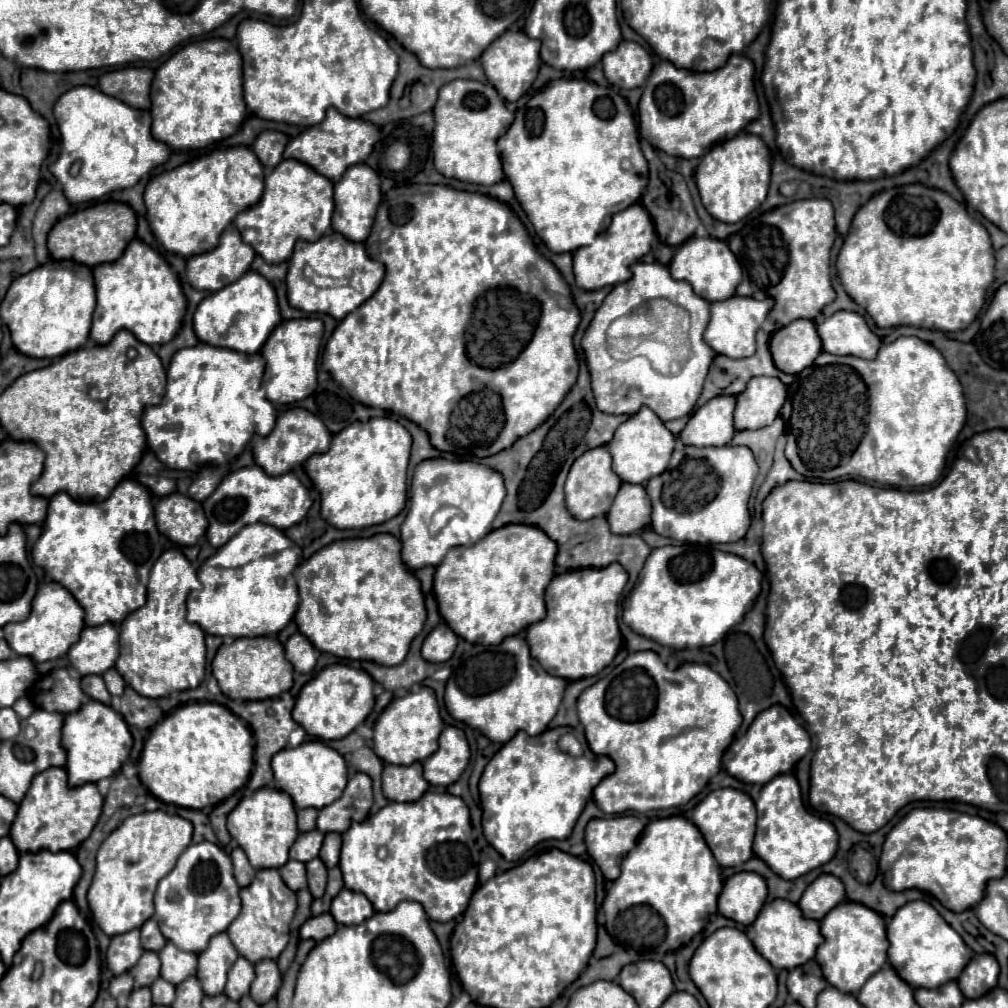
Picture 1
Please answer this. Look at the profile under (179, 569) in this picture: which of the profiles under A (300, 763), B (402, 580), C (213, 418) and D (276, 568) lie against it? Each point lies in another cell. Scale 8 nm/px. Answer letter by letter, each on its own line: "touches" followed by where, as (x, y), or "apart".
A: apart
B: apart
C: apart
D: touches (186, 604)

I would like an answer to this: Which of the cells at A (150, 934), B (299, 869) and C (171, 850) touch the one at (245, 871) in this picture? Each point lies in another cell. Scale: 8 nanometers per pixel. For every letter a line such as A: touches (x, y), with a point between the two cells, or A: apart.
A: apart
B: apart
C: apart

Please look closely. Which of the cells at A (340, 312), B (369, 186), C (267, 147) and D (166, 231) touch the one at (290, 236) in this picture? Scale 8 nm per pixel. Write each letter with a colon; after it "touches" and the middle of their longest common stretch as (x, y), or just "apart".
A: touches (306, 240)
B: touches (334, 206)
C: touches (276, 164)
D: touches (252, 203)

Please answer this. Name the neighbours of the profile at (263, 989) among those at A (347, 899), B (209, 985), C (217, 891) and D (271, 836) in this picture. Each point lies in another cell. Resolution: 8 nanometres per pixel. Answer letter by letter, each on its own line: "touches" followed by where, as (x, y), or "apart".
A: apart
B: apart
C: apart
D: apart

